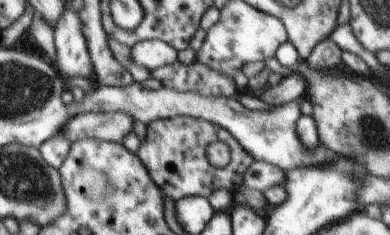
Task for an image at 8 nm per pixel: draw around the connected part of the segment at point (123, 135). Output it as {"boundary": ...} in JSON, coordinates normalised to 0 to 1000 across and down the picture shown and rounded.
{"boundary":[[[223,477],[200,485],[151,570],[172,579],[172,591],[187,609],[218,587],[249,587],[277,604],[315,609],[341,562],[341,515],[346,502],[321,477]]]}

